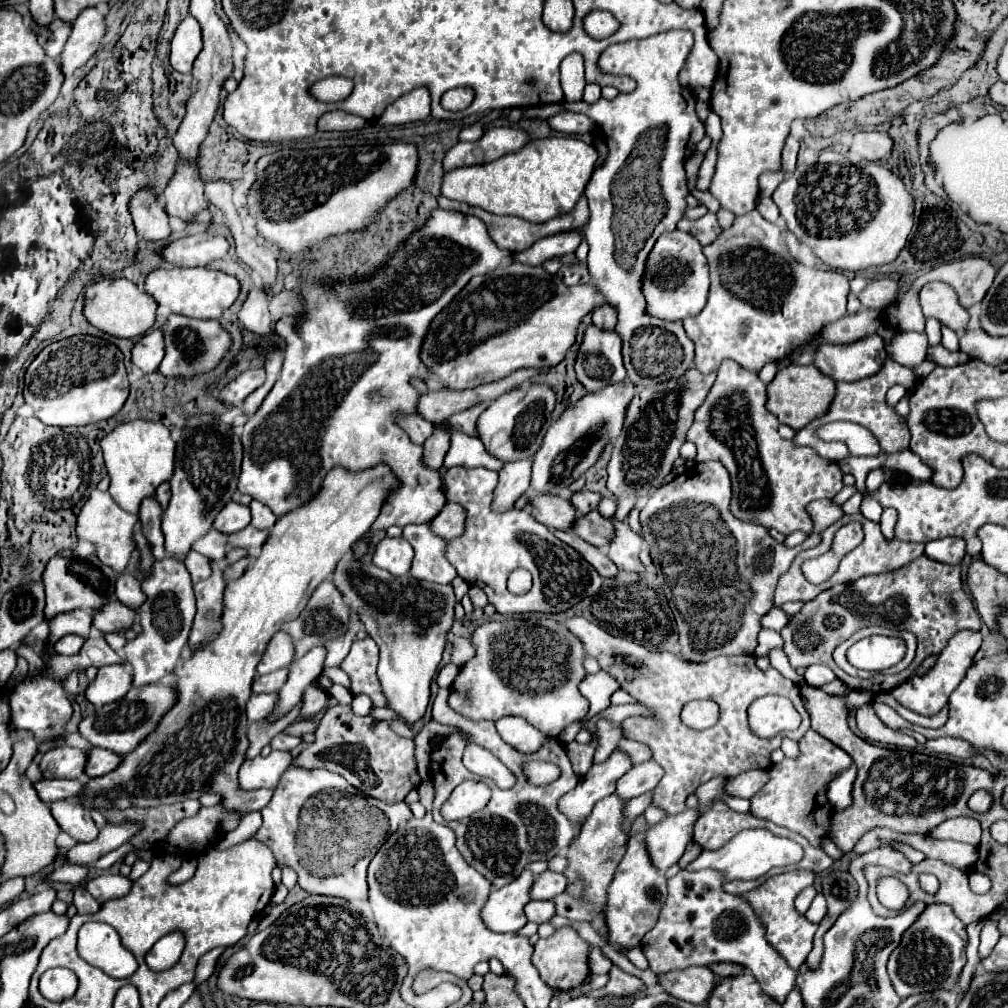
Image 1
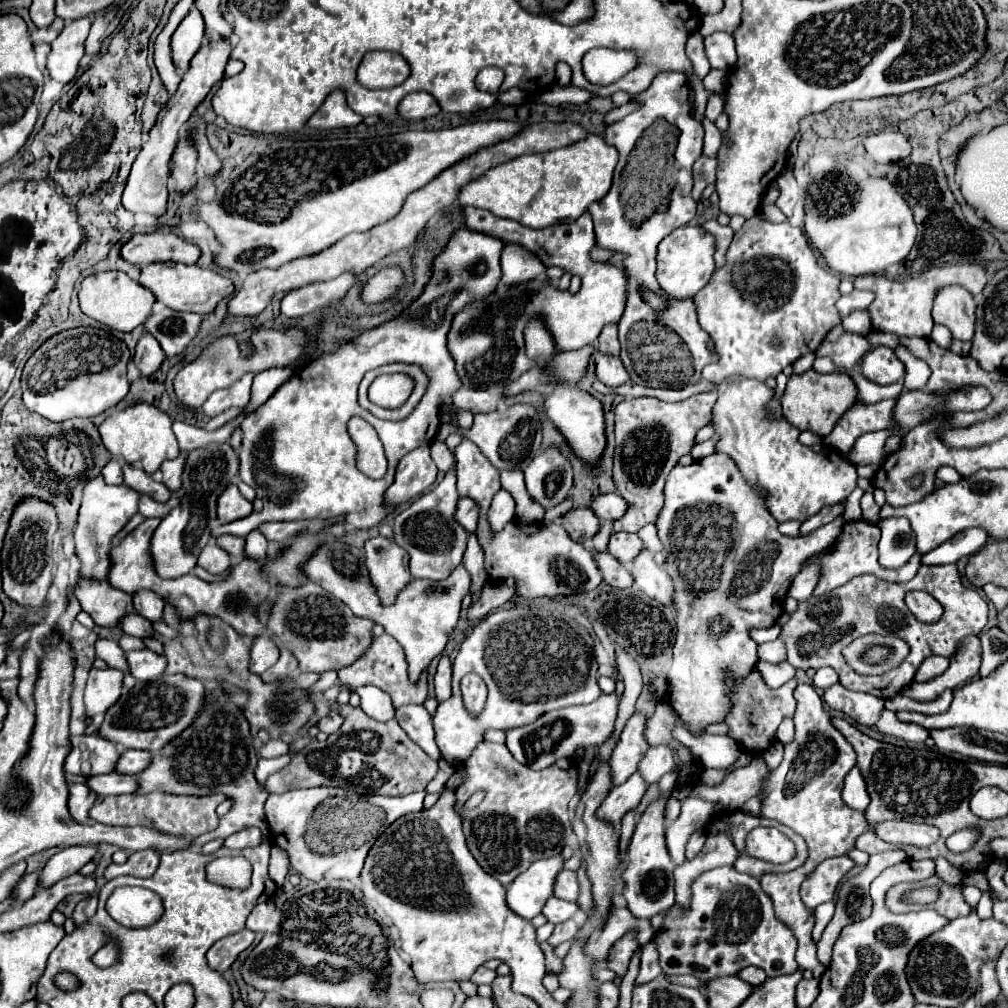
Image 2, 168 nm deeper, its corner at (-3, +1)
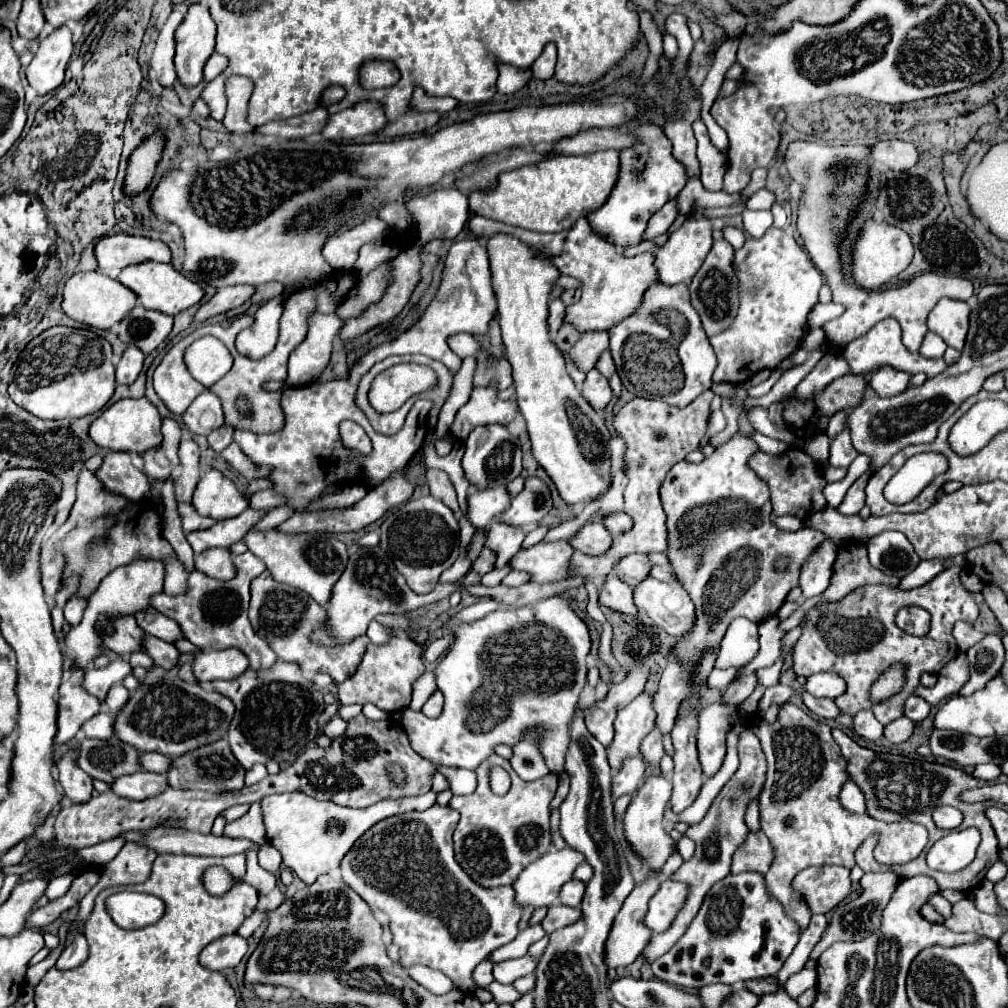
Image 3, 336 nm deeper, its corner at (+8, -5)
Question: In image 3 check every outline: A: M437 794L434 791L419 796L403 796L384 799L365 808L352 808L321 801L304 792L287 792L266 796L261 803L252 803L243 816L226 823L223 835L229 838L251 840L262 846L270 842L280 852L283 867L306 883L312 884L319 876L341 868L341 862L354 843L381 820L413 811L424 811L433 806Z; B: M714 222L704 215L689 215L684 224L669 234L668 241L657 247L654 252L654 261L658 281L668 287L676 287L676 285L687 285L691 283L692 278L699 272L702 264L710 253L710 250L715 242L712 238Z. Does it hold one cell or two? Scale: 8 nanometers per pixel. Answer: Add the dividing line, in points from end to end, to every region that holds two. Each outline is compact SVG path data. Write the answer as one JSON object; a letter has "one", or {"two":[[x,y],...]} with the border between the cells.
{"A":{"two":[[261,803],[260,818],[265,828],[267,840]]},"B":"one"}

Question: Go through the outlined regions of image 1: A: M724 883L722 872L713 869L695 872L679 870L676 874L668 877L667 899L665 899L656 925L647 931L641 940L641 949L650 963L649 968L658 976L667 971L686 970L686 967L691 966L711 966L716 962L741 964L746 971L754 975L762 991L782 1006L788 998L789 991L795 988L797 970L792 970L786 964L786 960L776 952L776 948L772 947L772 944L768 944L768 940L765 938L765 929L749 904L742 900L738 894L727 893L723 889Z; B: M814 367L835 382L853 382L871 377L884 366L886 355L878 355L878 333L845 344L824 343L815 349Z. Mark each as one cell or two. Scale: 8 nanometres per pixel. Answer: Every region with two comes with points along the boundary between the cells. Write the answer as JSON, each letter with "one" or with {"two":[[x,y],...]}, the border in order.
{"A":"one","B":"one"}

